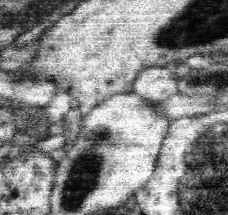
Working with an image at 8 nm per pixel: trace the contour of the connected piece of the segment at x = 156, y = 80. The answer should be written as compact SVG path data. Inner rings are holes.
M146 66L135 73L131 88L134 92L152 97L154 101L164 101L176 95L178 78L168 66Z

